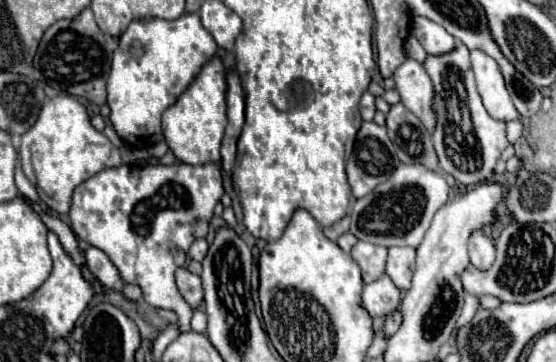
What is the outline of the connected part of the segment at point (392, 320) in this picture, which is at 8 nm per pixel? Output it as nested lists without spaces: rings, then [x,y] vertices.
[[[395,311],[395,313],[391,313],[391,315],[387,315],[387,319],[385,319],[385,325],[383,325],[383,331],[385,331],[385,335],[393,335],[399,327],[401,327],[401,323],[403,323],[403,315],[401,315],[401,311]]]

